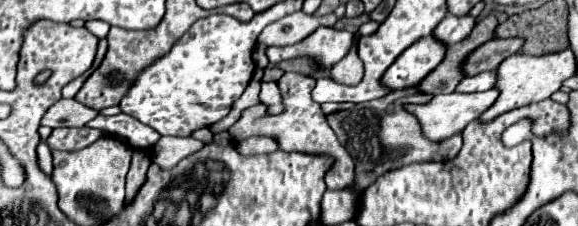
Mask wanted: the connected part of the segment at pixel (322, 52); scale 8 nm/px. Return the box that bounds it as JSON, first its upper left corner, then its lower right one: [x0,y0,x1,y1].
[265,27,355,67]

